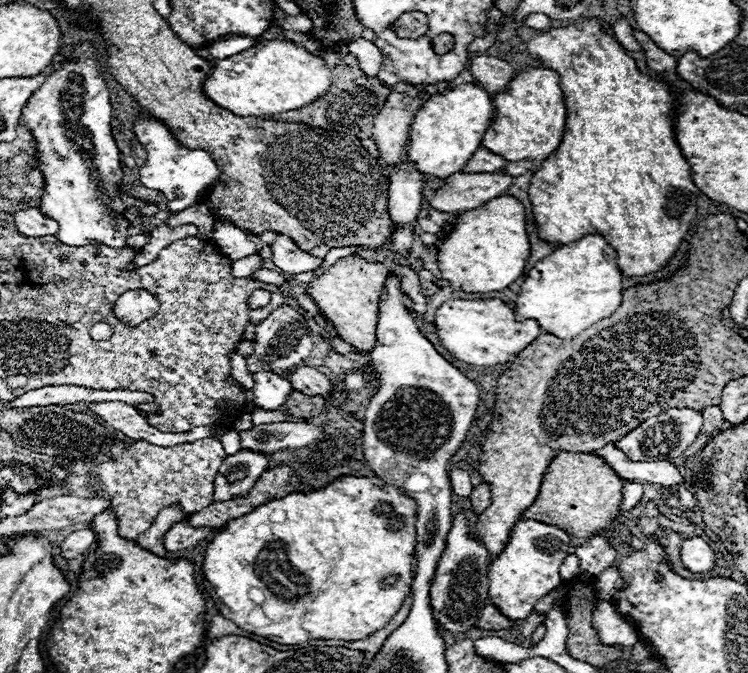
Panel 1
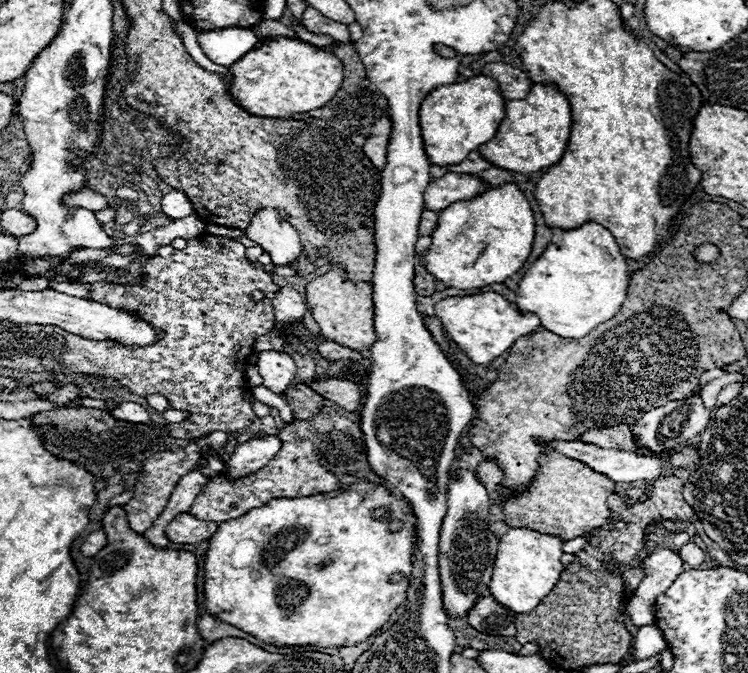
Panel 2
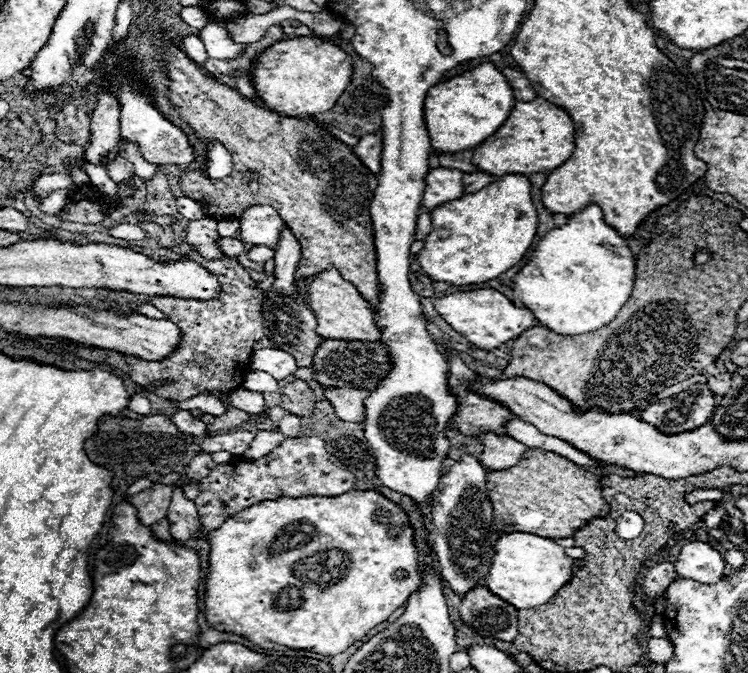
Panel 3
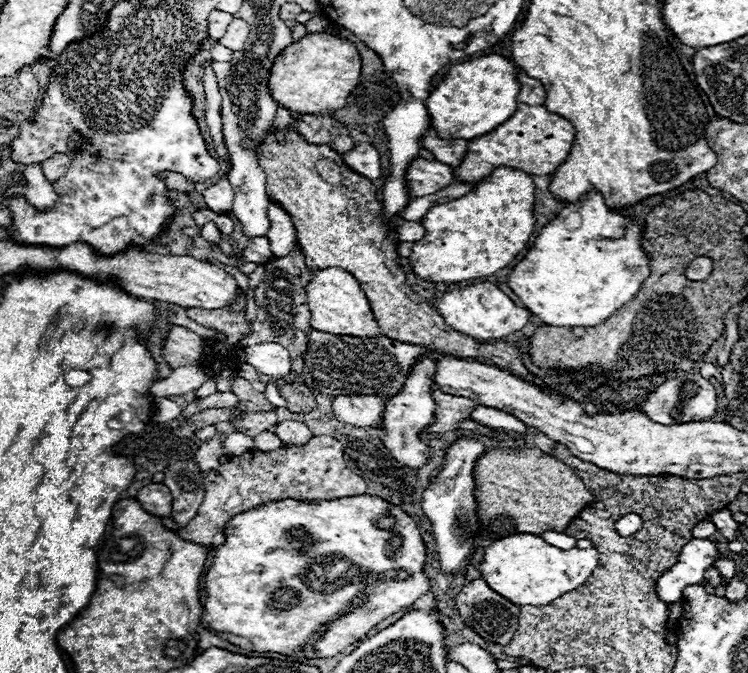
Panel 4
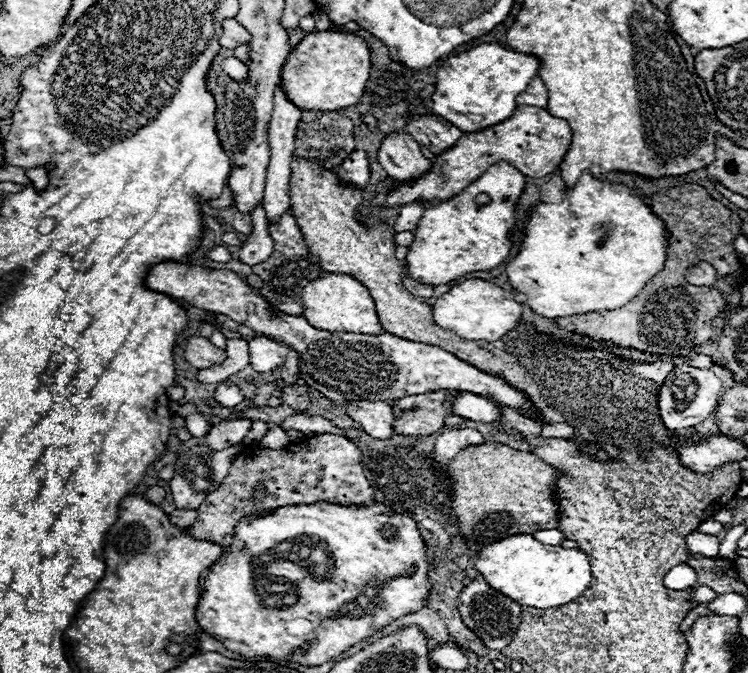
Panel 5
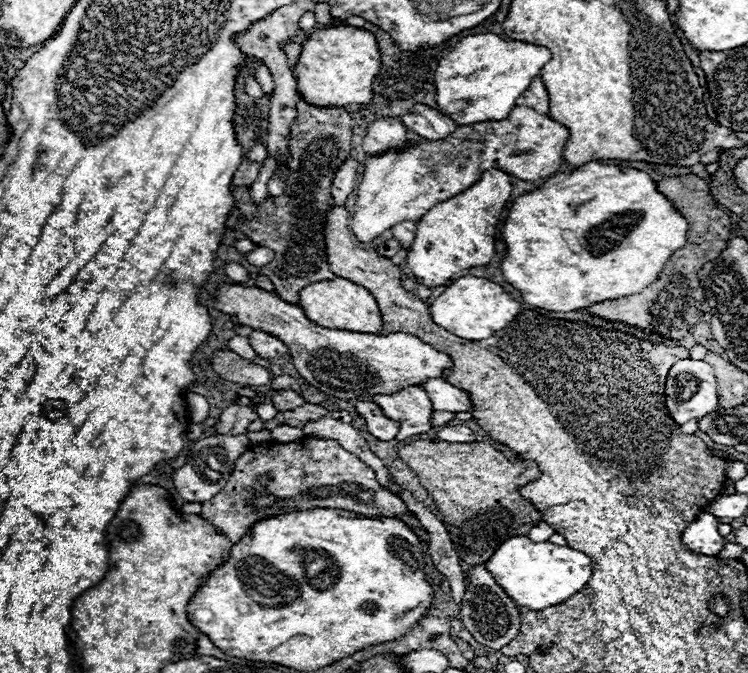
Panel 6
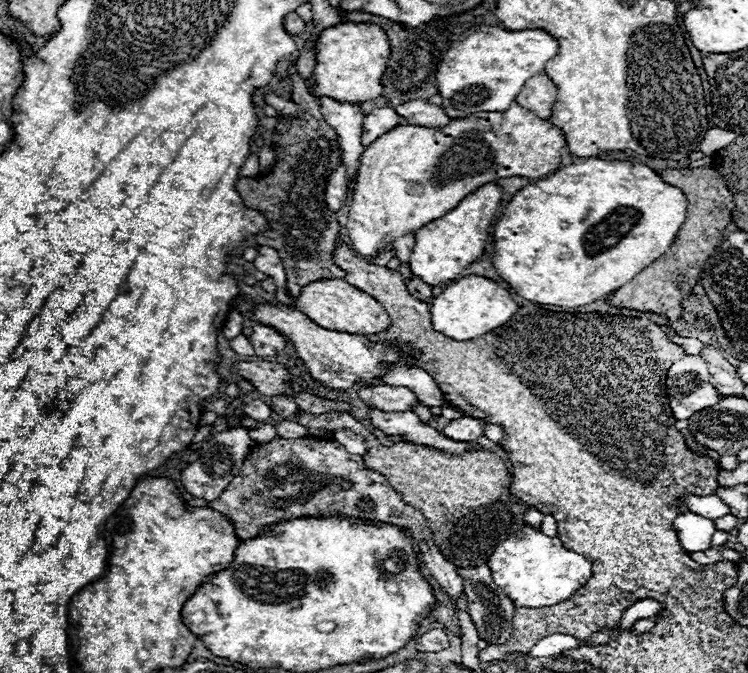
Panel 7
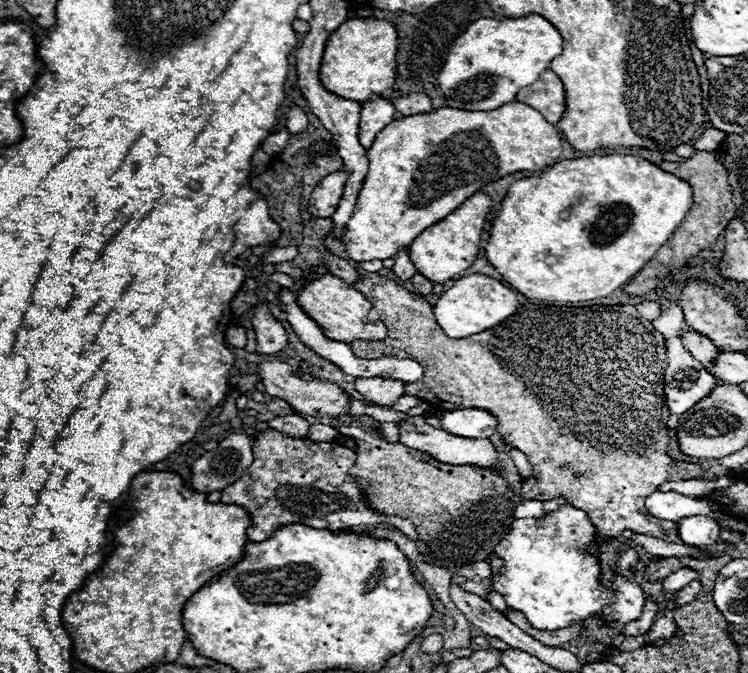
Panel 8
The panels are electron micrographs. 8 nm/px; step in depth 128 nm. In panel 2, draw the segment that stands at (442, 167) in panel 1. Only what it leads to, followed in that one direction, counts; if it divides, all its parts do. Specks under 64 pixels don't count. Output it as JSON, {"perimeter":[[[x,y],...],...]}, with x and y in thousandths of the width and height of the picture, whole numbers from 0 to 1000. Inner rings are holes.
{"perimeter":[[[634,113],[602,128],[588,128],[578,134],[561,160],[561,193],[567,202],[567,229],[575,244],[604,247],[631,223],[639,223],[642,214],[652,211],[668,181],[674,178],[674,146],[666,134],[666,125],[650,113]]]}

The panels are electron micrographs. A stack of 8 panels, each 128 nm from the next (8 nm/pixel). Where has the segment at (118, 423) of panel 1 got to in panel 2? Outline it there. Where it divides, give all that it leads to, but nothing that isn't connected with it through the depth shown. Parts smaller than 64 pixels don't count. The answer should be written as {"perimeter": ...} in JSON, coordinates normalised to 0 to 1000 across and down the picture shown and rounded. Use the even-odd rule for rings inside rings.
{"perimeter":[[[160,597],[147,609],[147,615],[155,624],[166,624],[174,630],[198,630],[198,612],[182,597]]]}

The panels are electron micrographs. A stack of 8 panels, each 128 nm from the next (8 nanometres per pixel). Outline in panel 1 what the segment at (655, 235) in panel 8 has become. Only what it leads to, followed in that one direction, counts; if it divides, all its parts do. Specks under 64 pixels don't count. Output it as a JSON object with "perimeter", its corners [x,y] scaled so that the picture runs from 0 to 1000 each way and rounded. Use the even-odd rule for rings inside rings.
{"perimeter":[[[789,348],[773,360],[743,368],[735,380],[717,389],[717,395],[706,404],[706,410],[695,425],[687,464],[690,464],[690,475],[714,473],[722,481],[725,493],[733,493],[746,502],[767,502],[794,478],[818,470],[829,452],[832,452],[832,407],[824,392],[824,374],[810,363],[805,351]]]}

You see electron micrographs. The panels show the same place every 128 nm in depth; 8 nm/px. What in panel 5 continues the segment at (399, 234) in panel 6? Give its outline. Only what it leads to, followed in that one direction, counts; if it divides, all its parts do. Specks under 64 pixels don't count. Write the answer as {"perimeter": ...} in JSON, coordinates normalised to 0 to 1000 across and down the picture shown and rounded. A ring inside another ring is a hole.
{"perimeter":[[[575,297],[575,300],[551,300],[551,303],[543,303],[543,306],[535,312],[535,318],[532,318],[529,330],[527,330],[527,342],[529,342],[529,345],[556,342],[564,315],[567,315],[570,309],[575,309],[575,306],[580,306],[580,303],[588,303],[588,300],[594,300],[594,297]]]}

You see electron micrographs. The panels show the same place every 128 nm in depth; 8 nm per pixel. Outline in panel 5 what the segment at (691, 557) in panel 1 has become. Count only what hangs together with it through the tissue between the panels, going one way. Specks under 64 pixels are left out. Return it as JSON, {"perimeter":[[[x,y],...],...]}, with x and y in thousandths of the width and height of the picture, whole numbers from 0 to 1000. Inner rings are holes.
{"perimeter":[[[930,788],[917,796],[917,814],[922,823],[936,823],[941,829],[957,829],[963,817],[963,805],[957,796],[947,796]],[[906,838],[888,856],[888,871],[898,877],[917,877],[930,868],[930,847],[922,838]]]}

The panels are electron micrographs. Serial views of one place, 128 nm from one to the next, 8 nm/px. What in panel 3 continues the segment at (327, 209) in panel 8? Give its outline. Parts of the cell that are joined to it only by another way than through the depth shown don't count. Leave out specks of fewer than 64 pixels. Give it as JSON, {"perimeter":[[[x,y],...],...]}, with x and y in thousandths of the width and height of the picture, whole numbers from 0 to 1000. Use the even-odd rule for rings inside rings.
{"perimeter":[[[492,199],[487,205],[481,205],[481,211],[471,220],[473,229],[500,256],[508,256],[508,229],[511,229],[511,205],[508,199]]]}

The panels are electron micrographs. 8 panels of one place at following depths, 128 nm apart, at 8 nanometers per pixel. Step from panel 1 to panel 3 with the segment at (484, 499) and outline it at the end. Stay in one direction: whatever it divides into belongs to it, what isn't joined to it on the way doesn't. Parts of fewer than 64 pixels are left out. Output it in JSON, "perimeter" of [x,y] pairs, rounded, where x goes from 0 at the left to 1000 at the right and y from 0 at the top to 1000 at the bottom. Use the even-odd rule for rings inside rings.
{"perimeter":[[[658,642],[644,645],[642,654],[652,669],[652,678],[642,678],[642,689],[647,689],[652,698],[676,698],[690,692],[695,686],[698,672],[703,669],[703,663],[690,657],[687,651],[671,651]]]}

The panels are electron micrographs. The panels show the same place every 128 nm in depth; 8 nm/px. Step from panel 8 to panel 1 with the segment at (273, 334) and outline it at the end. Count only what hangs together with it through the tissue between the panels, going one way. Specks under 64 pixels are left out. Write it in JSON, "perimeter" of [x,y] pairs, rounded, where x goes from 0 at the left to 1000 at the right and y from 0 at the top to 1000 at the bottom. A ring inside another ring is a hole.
{"perimeter":[[[364,553],[340,556],[340,609],[372,609],[380,603],[385,582],[390,582],[388,568],[380,559]]]}

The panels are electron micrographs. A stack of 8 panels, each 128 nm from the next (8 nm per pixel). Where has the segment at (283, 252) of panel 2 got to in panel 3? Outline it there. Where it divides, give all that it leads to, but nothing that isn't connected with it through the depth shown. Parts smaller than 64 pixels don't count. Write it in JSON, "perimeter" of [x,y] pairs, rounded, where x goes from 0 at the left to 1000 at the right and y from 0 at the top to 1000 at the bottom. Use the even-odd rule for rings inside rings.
{"perimeter":[[[358,303],[334,306],[321,321],[321,351],[324,351],[324,360],[329,363],[361,366],[364,371],[369,371],[380,339],[382,339],[382,330]]]}

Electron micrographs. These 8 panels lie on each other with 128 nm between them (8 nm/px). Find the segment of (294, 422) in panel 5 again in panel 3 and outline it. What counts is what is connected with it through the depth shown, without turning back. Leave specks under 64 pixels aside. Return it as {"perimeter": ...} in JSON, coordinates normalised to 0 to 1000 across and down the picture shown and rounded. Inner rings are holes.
{"perimeter":[[[267,585],[267,588],[259,588],[254,594],[246,594],[246,597],[235,597],[235,594],[227,594],[230,606],[243,606],[243,609],[259,609],[259,606],[267,606],[283,618],[291,618],[299,612],[299,603],[291,591],[281,588],[281,585]]]}

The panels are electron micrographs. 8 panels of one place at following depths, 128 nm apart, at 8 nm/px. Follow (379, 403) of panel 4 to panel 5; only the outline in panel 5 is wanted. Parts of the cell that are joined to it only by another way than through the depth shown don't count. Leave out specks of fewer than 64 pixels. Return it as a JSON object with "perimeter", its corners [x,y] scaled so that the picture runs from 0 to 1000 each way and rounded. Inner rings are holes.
{"perimeter":[[[473,594],[465,597],[463,603],[463,615],[481,630],[481,636],[508,654],[516,654],[524,645],[524,627],[527,627],[527,615],[524,615],[524,603],[519,597],[513,600],[497,600],[495,594]]]}

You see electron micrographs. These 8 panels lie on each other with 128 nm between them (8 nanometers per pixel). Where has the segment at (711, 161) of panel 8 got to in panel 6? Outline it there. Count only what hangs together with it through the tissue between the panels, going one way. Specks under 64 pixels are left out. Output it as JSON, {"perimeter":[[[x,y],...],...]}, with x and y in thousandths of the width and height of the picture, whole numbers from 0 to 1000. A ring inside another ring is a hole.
{"perimeter":[[[928,259],[885,264],[880,270],[880,282],[888,285],[888,291],[898,297],[898,306],[904,306],[906,315],[920,327],[922,339],[914,368],[904,371],[896,380],[896,386],[888,392],[882,413],[866,422],[866,428],[856,431],[848,440],[791,452],[783,464],[810,478],[834,478],[864,496],[880,496],[893,505],[912,505],[922,493],[922,487],[933,481],[939,470],[939,455],[944,449],[944,434],[930,413],[933,389],[952,389],[963,380],[963,374],[971,368],[976,357],[979,327],[957,306],[947,273]]]}

